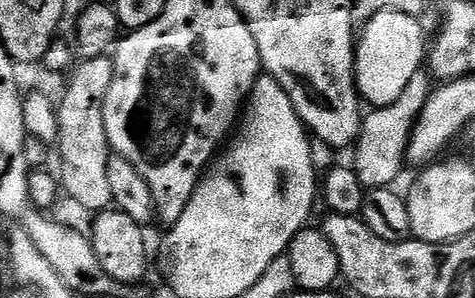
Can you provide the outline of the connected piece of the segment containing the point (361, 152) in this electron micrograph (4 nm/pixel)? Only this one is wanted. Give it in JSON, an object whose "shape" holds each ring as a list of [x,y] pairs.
{"shape":[[[425,70],[414,74],[410,84],[394,104],[371,109],[361,121],[360,137],[357,138],[352,168],[366,190],[393,187],[403,166],[406,166],[409,138],[416,118],[425,107],[432,91],[431,75]]]}

